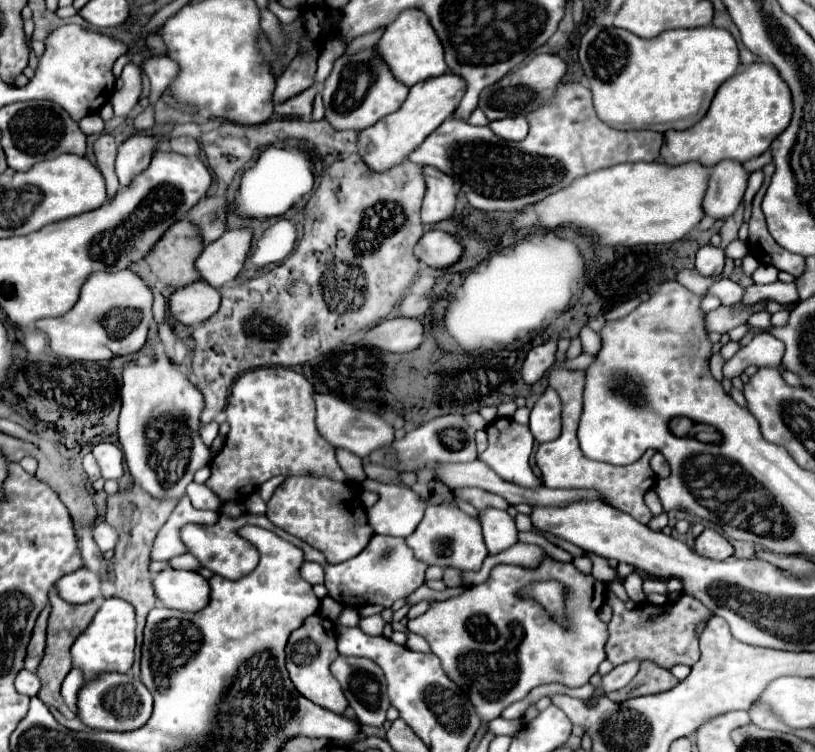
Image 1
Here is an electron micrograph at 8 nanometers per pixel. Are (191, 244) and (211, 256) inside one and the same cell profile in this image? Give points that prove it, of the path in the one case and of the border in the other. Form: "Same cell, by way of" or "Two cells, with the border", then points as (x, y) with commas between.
Two cells, with the border (199, 279), (199, 275), (194, 263), (197, 261), (197, 258), (201, 255), (204, 246)

